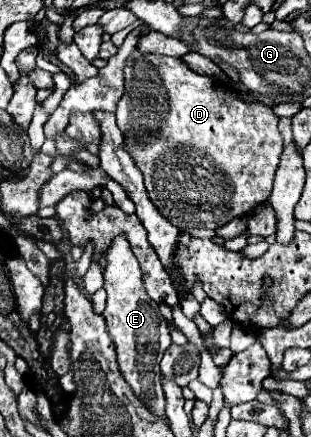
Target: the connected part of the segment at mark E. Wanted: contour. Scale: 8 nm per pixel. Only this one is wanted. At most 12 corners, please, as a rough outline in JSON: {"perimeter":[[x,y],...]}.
{"perimeter":[[126,236],[106,252],[102,312],[134,394],[164,416],[170,332]]}

